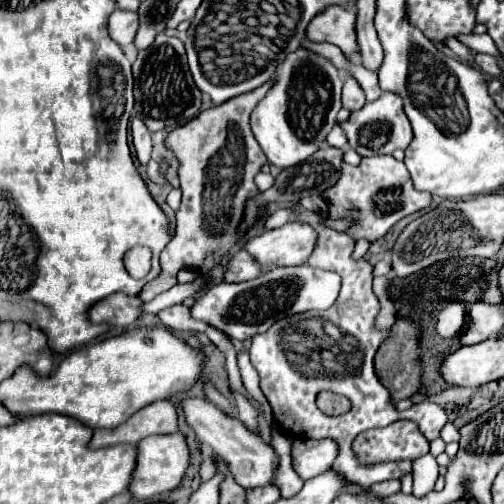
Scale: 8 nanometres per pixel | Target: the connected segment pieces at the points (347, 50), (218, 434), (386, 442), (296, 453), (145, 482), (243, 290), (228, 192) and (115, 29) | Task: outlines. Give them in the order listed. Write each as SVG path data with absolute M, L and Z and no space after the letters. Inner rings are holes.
M330 7L326 13L314 17L306 29L306 37L316 43L326 41L338 45L346 59L360 53L356 41L356 13L344 7Z
M184 399L182 405L184 405L186 421L196 431L198 441L202 445L206 443L208 447L212 447L228 463L228 469L238 485L242 485L244 489L254 489L254 487L270 485L274 481L274 473L278 469L278 455L268 443L262 441L258 433L242 425L238 417L226 415L220 407L212 405L206 399Z
M396 421L388 427L368 429L354 439L354 453L360 461L382 463L416 459L428 453L428 441L414 421Z
M296 439L292 443L292 467L302 479L316 477L332 467L338 449L334 439Z
M182 433L150 435L138 443L138 469L134 471L130 491L134 493L136 499L146 499L158 493L174 491L182 483L188 467L190 467L190 449Z
M310 265L274 267L272 271L244 281L244 283L220 283L210 287L192 307L192 317L208 321L216 329L224 331L230 339L252 339L258 333L266 333L276 321L288 315L330 309L340 295L340 275L334 271L316 269Z
M268 81L250 93L232 97L218 107L210 107L168 133L164 141L166 149L172 151L180 163L178 175L182 185L182 205L176 211L174 241L170 241L160 255L162 275L146 285L138 295L144 303L170 289L182 267L192 267L200 273L210 271L218 267L230 249L244 239L246 231L240 229L240 223L244 221L248 201L260 193L254 177L266 163L266 155L252 135L250 115L272 85L274 81Z
M114 9L108 17L110 37L120 45L128 47L134 41L134 33L138 31L138 15L122 9Z

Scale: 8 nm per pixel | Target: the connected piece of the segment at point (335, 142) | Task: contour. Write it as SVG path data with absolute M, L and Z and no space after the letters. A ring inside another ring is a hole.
M334 125L334 129L326 137L326 143L330 147L338 147L338 149L344 149L348 145L348 139L346 139L346 135L344 135L344 131L342 131L340 125Z

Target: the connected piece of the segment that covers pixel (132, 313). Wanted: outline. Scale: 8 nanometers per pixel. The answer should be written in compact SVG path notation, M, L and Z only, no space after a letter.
M122 293L110 295L108 299L96 303L90 309L90 321L92 323L110 323L112 327L128 327L132 325L144 311L142 311L142 301L138 297L128 297Z

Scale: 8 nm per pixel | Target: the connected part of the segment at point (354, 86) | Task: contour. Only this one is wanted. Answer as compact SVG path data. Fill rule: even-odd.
M346 77L344 89L342 89L342 105L352 113L352 111L362 109L364 103L366 103L366 97L364 97L364 91L358 85L358 81L354 77Z

